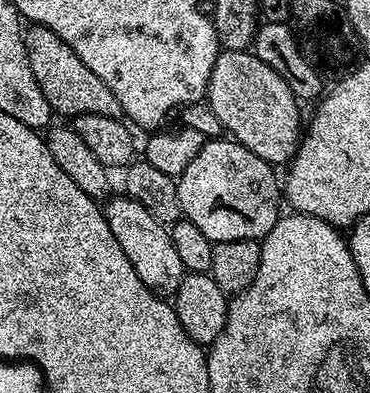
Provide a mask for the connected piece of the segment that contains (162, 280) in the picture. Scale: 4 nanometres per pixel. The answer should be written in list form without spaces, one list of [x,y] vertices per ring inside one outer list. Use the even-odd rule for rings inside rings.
[[[128,197],[120,198],[110,198],[103,207],[107,225],[111,225],[111,233],[115,233],[115,241],[119,241],[123,253],[127,253],[131,269],[139,273],[139,281],[143,281],[143,285],[147,285],[147,289],[151,289],[157,295],[171,297],[179,289],[179,281],[183,281],[187,272],[183,261],[179,261],[175,245],[171,245],[169,227],[155,221],[155,217],[151,217],[151,213],[147,213],[147,209],[139,205],[139,201]]]

